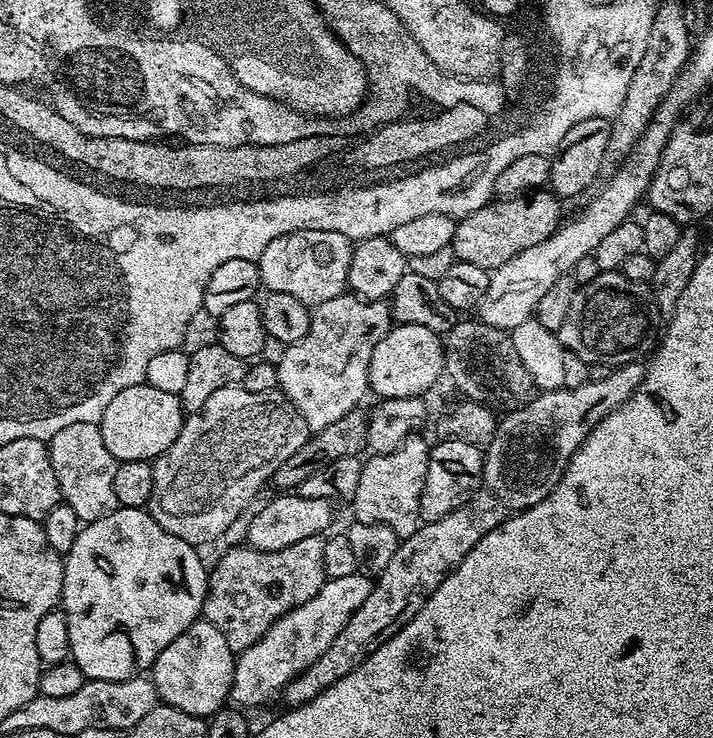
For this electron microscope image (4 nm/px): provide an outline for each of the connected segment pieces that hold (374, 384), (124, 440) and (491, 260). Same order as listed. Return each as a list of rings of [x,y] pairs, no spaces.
[[[399,324],[388,329],[388,332],[382,338],[382,342],[378,342],[378,346],[374,346],[374,354],[370,358],[370,370],[368,371],[368,386],[373,393],[377,392],[377,397],[389,400],[390,398],[410,398],[411,396],[423,397],[430,386],[433,385],[434,380],[444,372],[444,341],[442,336],[434,330],[428,330],[424,326]]]
[[[159,390],[156,402],[120,402],[117,395],[106,406],[99,422],[106,450],[119,461],[152,461],[167,452],[186,419],[179,395]]]
[[[537,190],[523,196],[493,199],[457,223],[451,242],[455,259],[489,270],[510,262],[514,254],[530,250],[530,246],[538,246],[538,242],[556,233],[562,223],[560,204],[561,197],[551,190]]]

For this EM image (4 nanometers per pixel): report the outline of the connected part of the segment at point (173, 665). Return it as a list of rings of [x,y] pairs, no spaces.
[[[201,618],[158,654],[150,669],[150,679],[163,703],[186,710],[186,714],[207,718],[229,703],[235,669],[236,656],[222,630]]]

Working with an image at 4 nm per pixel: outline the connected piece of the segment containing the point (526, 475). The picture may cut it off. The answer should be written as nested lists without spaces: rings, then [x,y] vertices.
[[[640,362],[622,364],[613,367],[612,373],[605,379],[598,381],[589,379],[582,386],[541,391],[526,406],[507,413],[497,423],[496,437],[486,445],[484,474],[474,495],[462,506],[458,506],[458,510],[450,510],[450,514],[442,518],[421,523],[418,531],[403,537],[397,543],[394,558],[390,558],[386,570],[382,570],[380,575],[375,577],[370,590],[370,598],[366,598],[366,602],[362,602],[362,606],[354,610],[350,622],[346,622],[346,626],[342,626],[342,630],[338,633],[338,638],[334,638],[334,642],[326,646],[322,658],[318,658],[314,666],[298,674],[298,678],[294,678],[286,685],[282,693],[285,705],[288,708],[302,706],[318,698],[322,690],[334,686],[338,678],[346,678],[350,670],[354,670],[363,660],[370,658],[370,654],[374,654],[378,646],[390,642],[390,638],[394,638],[394,634],[398,634],[398,630],[402,630],[402,626],[406,626],[406,622],[410,622],[410,618],[414,618],[414,614],[422,610],[426,598],[430,598],[430,594],[438,590],[438,586],[444,579],[460,565],[462,558],[466,558],[466,554],[470,554],[470,550],[474,550],[474,546],[478,546],[478,542],[482,542],[482,538],[486,538],[490,530],[494,530],[502,522],[506,522],[512,516],[517,516],[519,512],[525,512],[530,506],[542,502],[542,498],[549,496],[554,486],[558,486],[570,458],[580,449],[580,443],[590,435],[598,422],[602,422],[602,418],[606,418],[618,406],[622,406],[622,402],[626,402],[635,394],[645,371],[645,365]]]

